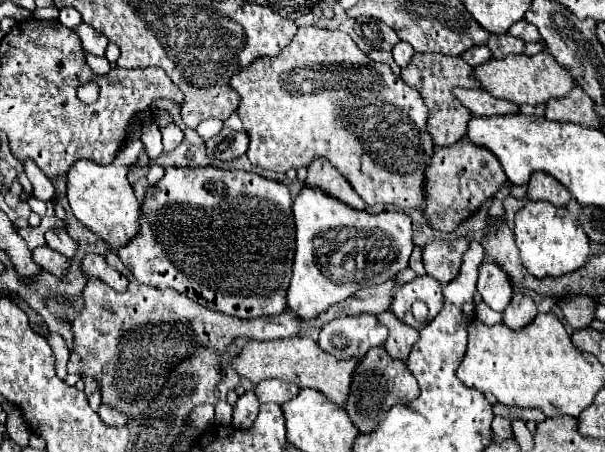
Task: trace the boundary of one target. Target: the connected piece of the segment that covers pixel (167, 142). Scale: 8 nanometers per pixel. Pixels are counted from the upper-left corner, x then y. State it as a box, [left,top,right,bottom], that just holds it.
[160,124,184,152]

